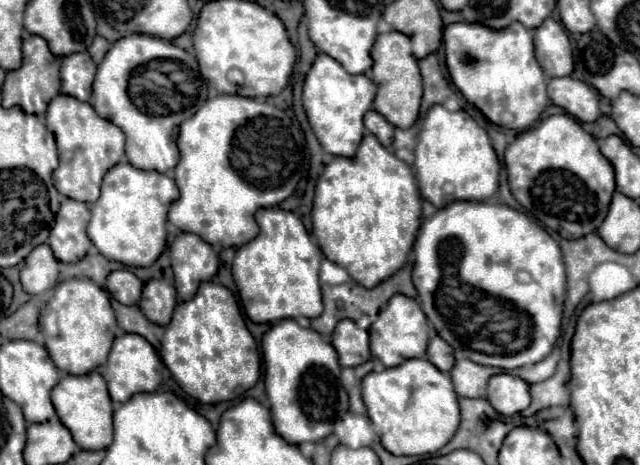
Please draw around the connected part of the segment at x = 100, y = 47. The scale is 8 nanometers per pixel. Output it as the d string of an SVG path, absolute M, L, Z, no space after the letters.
M95 36L93 44L87 48L87 52L89 52L91 58L95 60L95 64L99 64L99 62L103 60L103 56L105 56L107 50L109 50L109 42L107 42L103 36Z

